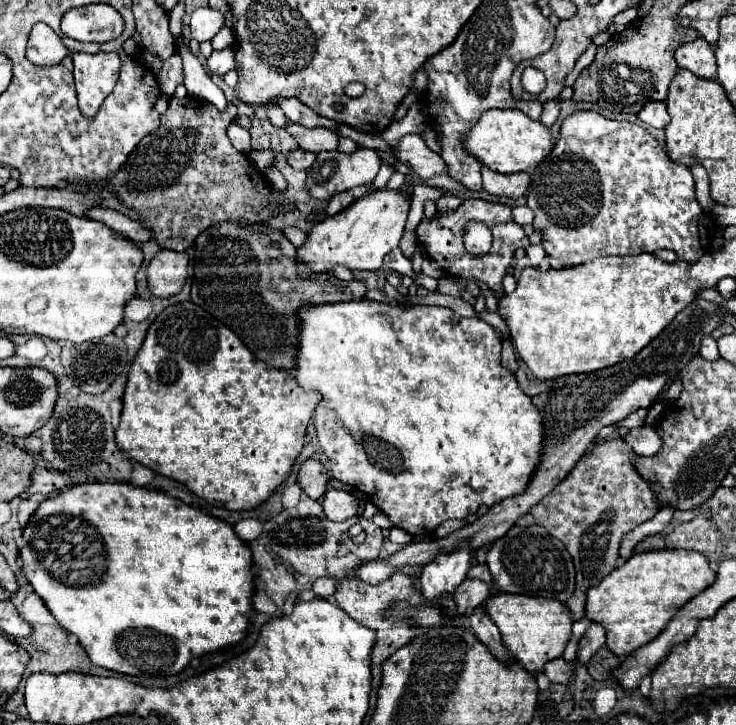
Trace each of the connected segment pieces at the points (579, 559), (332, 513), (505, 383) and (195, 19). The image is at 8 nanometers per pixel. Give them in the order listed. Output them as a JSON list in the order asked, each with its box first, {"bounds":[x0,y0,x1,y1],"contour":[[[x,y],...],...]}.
[{"bounds":[531,438,657,622],"contour":[[[621,438],[599,442],[551,494],[531,508],[535,522],[547,528],[551,536],[559,538],[573,558],[577,588],[565,602],[573,614],[573,622],[585,616],[587,588],[597,586],[615,568],[623,536],[657,514],[651,486],[633,468],[635,456],[637,454]]]},{"bounds":[321,490,359,522],"contour":[[[327,490],[327,494],[321,500],[325,516],[335,520],[335,522],[343,522],[351,516],[357,516],[357,508],[359,508],[359,500],[355,498],[355,494],[345,492],[345,490]]]},{"bounds":[293,298,543,536],"contour":[[[365,298],[353,300],[353,302],[339,302],[339,304],[305,306],[299,310],[301,342],[299,342],[297,368],[293,370],[293,376],[297,378],[303,390],[317,390],[323,396],[319,410],[315,410],[315,430],[323,452],[331,460],[333,478],[365,492],[369,500],[381,512],[385,512],[397,528],[409,532],[411,536],[431,536],[443,520],[449,520],[449,518],[463,520],[465,516],[475,514],[481,504],[491,508],[503,498],[521,494],[523,490],[527,490],[527,484],[535,474],[543,452],[543,418],[537,406],[531,402],[531,398],[519,388],[513,372],[503,368],[499,362],[501,332],[477,316],[461,318],[457,324],[451,322],[451,316],[453,312],[449,308],[439,308],[439,306],[401,308],[401,306],[373,302]]]},{"bounds":[191,6,225,42],"contour":[[[211,6],[197,8],[191,14],[191,36],[197,42],[211,40],[223,28],[223,22],[225,22],[225,16],[219,10],[215,10]]]}]

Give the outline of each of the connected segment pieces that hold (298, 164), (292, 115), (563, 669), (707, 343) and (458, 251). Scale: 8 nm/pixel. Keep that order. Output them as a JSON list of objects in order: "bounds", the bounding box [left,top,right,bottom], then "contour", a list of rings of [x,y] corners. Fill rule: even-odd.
[{"bounds":[287,148,315,170],"contour":[[[295,148],[287,154],[287,164],[295,170],[307,170],[315,162],[315,154],[307,152],[303,148]]]},{"bounds":[277,98,339,130],"contour":[[[277,98],[277,104],[283,110],[283,114],[287,116],[287,120],[297,122],[297,124],[301,124],[305,128],[331,128],[331,130],[335,130],[339,126],[337,122],[327,120],[327,118],[311,112],[297,98]]]},{"bounds":[543,658,579,684],"contour":[[[555,658],[555,660],[551,660],[551,662],[545,664],[543,672],[545,672],[545,676],[549,678],[549,682],[555,682],[555,684],[567,684],[567,682],[573,678],[577,666],[579,666],[577,660],[575,660],[573,664],[567,664],[563,658]]]},{"bounds":[701,336,719,360],"contour":[[[705,336],[701,342],[701,356],[707,360],[715,360],[719,358],[719,350],[717,350],[717,342],[713,340],[713,336]]]},{"bounds":[415,200,529,294],"contour":[[[463,200],[463,204],[453,212],[435,214],[431,220],[423,218],[423,222],[417,226],[415,234],[417,234],[417,242],[425,248],[427,256],[431,260],[435,260],[447,276],[479,280],[479,282],[487,284],[487,288],[497,292],[497,294],[503,292],[501,282],[507,274],[507,268],[511,264],[511,258],[513,258],[515,250],[529,246],[527,234],[523,232],[523,228],[511,216],[511,208],[503,206],[503,204],[485,202],[485,200]],[[469,220],[479,220],[479,222],[487,224],[489,230],[493,232],[493,246],[491,246],[489,254],[485,254],[485,256],[467,254],[467,250],[463,246],[463,232],[465,232],[465,224]]]}]

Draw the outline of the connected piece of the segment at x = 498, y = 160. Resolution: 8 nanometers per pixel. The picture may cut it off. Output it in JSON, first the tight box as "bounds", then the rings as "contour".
{"bounds":[463,110,555,174],"contour":[[[487,110],[479,122],[463,136],[463,148],[475,156],[483,166],[499,174],[529,172],[539,166],[547,154],[551,154],[555,140],[551,130],[541,126],[539,120],[527,118],[519,110]]]}

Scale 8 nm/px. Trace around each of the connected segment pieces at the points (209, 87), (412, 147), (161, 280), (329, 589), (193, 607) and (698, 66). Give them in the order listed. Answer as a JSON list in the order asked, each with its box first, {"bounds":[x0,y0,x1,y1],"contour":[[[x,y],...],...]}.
[{"bounds":[177,38,227,110],"contour":[[[181,38],[177,42],[177,54],[183,60],[183,72],[185,72],[185,88],[187,88],[187,92],[193,94],[193,96],[199,96],[203,100],[209,100],[211,104],[219,106],[219,110],[223,110],[223,106],[227,106],[225,94],[221,92],[221,88],[217,88],[213,84],[213,80],[205,72],[203,64],[199,62],[199,58],[191,52],[191,48],[187,46],[187,42],[181,40]]]},{"bounds":[393,134,447,178],"contour":[[[419,134],[403,136],[393,148],[395,158],[401,164],[409,164],[421,178],[433,178],[435,174],[447,172],[447,166],[439,154],[427,148],[425,140]]]},{"bounds":[147,250,189,298],"contour":[[[161,250],[147,268],[149,288],[157,298],[171,298],[181,292],[187,280],[189,256],[185,252]]]},{"bounds":[313,578,337,598],"contour":[[[319,578],[319,580],[313,584],[313,592],[315,592],[315,596],[319,596],[319,598],[329,598],[329,596],[335,594],[335,586],[337,586],[335,580],[331,580],[331,578]]]},{"bounds":[21,482,255,676],"contour":[[[125,482],[79,484],[79,486],[73,486],[67,492],[59,494],[53,500],[41,502],[37,512],[25,526],[23,538],[25,538],[25,546],[21,548],[21,560],[23,560],[23,570],[25,570],[29,584],[45,600],[47,608],[55,616],[55,620],[67,632],[71,632],[79,638],[87,656],[97,666],[109,668],[119,674],[131,674],[131,676],[173,676],[173,674],[179,674],[181,670],[185,670],[193,658],[209,654],[209,652],[217,652],[231,644],[237,644],[247,632],[249,614],[253,612],[251,598],[255,594],[255,586],[253,586],[255,574],[251,572],[253,562],[251,562],[249,544],[245,544],[233,532],[233,526],[229,526],[227,522],[223,522],[215,516],[207,516],[205,512],[191,508],[177,498],[167,496],[165,492],[157,492],[153,488],[137,488],[137,486],[131,486]]]},{"bounds":[675,38,717,80],"contour":[[[697,38],[689,44],[679,46],[675,50],[675,62],[679,64],[679,68],[691,70],[699,78],[715,80],[715,74],[717,74],[715,54],[713,54],[713,48],[703,38]]]}]

